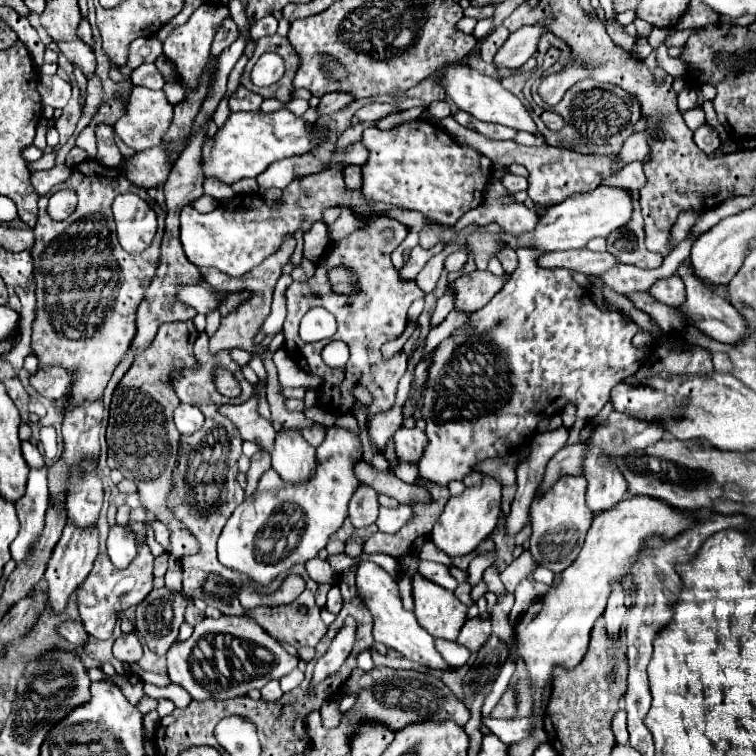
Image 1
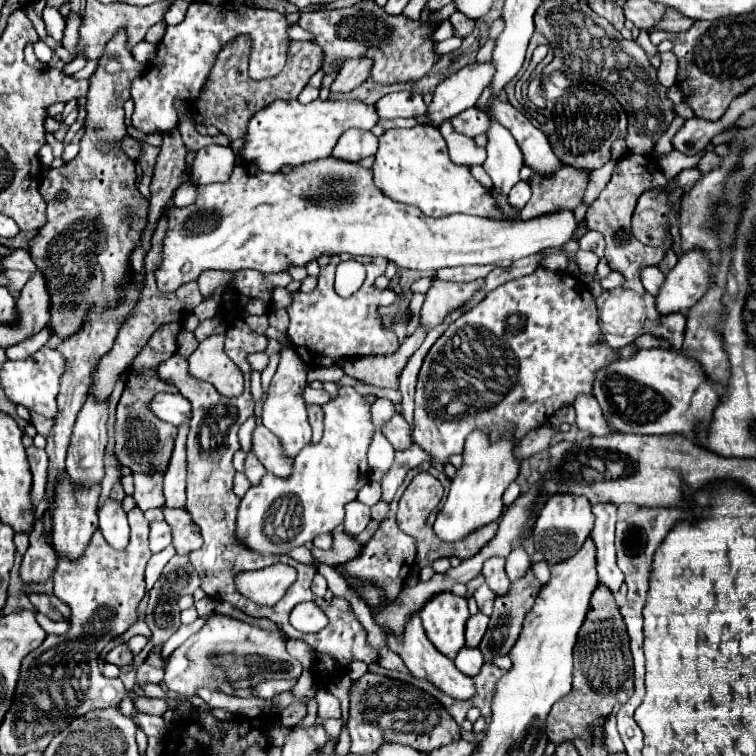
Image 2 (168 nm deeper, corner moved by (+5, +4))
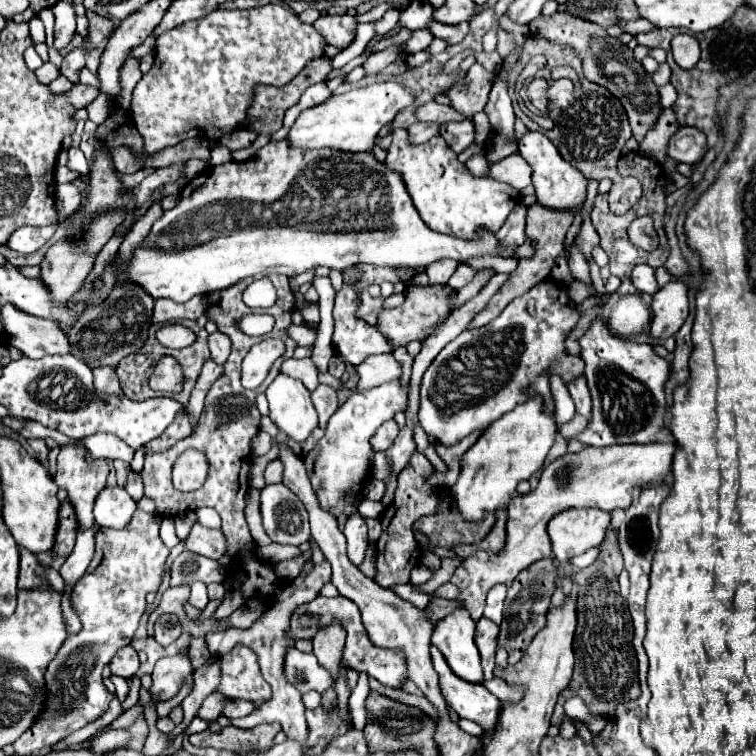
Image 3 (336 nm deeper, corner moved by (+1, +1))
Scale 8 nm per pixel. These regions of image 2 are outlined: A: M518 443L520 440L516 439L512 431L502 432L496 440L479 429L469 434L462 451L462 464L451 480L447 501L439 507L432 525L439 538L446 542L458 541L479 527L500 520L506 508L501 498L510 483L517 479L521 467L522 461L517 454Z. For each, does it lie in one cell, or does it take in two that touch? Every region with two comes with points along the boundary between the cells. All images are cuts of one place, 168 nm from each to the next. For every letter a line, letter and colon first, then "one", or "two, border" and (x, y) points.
A: one

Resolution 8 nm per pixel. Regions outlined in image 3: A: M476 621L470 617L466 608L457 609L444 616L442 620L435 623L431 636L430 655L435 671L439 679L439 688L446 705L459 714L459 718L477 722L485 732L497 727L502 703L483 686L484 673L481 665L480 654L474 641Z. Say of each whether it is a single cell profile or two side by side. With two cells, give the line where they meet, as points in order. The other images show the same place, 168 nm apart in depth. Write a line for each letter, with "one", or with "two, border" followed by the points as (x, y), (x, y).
A: two, border (431, 645), (437, 648), (446, 663), (460, 677), (467, 681), (481, 683)

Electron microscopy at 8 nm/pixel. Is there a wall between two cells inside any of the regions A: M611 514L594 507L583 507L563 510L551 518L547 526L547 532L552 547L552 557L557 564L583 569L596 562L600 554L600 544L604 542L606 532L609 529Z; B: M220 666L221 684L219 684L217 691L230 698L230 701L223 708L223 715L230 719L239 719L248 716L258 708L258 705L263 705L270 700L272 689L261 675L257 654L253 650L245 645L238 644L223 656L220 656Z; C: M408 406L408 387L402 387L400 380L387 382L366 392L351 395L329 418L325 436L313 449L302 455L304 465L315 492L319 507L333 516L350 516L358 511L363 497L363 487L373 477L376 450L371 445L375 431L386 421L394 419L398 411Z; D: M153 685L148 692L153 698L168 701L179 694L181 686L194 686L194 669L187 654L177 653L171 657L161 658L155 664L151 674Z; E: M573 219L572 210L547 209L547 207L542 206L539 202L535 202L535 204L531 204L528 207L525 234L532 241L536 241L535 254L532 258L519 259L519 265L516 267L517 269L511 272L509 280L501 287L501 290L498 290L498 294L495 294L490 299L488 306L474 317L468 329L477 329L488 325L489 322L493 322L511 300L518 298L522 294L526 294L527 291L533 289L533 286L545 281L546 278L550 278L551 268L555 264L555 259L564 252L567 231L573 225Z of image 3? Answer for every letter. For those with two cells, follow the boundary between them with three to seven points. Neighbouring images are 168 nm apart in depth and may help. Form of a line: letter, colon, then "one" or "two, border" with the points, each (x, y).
A: two, border (599, 546), (596, 545), (586, 549), (575, 556), (569, 564)
B: two, border (230, 700), (251, 700), (257, 705)
C: one
D: one
E: one

